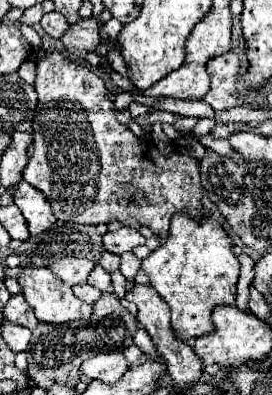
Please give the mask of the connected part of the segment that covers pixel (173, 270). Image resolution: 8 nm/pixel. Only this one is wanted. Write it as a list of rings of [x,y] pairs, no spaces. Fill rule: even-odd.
[[[179,212],[171,218],[167,240],[141,262],[141,268],[147,272],[151,286],[169,304],[175,334],[187,340],[213,330],[211,310],[215,306],[235,302],[241,264],[233,254],[231,238],[215,218],[209,214],[193,218],[187,212]]]

